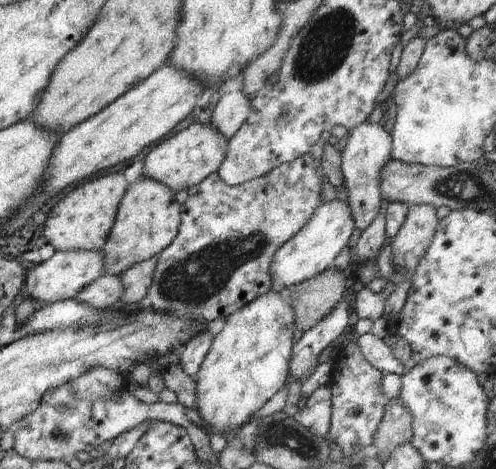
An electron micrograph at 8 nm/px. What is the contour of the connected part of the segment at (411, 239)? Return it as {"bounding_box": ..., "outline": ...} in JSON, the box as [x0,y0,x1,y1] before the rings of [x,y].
{"bounding_box":[390,204,438,284],"outline":[[[425,204],[408,206],[402,228],[390,240],[394,284],[411,281],[418,261],[430,248],[438,223],[434,207]]]}

